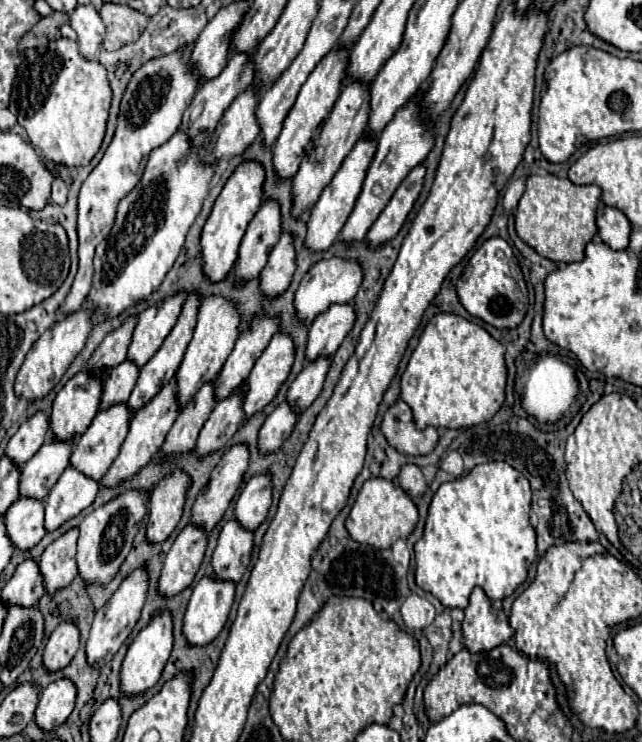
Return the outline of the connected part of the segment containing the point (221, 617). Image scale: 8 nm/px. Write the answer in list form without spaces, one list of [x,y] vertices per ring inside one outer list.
[[[213,577],[201,579],[193,589],[183,617],[183,635],[187,635],[187,643],[195,643],[195,647],[211,643],[229,617],[233,597],[233,583],[217,581]]]

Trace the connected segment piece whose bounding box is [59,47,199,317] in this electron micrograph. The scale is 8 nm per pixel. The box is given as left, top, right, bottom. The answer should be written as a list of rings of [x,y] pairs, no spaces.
[[[189,47],[159,59],[151,59],[141,69],[137,69],[133,79],[129,81],[121,101],[121,113],[117,119],[115,137],[107,147],[99,165],[89,173],[89,177],[81,185],[79,219],[77,219],[79,269],[67,299],[59,305],[61,317],[67,317],[83,307],[85,297],[91,289],[93,253],[95,247],[111,233],[111,227],[115,223],[117,203],[139,183],[143,175],[143,167],[147,165],[147,155],[155,147],[167,143],[167,139],[171,139],[171,135],[179,129],[181,115],[191,103],[197,87],[199,87],[197,75],[189,67]]]

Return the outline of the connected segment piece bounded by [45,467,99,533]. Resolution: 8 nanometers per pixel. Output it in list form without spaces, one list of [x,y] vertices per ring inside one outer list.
[[[67,467],[45,501],[45,529],[51,533],[65,521],[87,509],[99,491],[99,483],[87,479],[73,467]]]

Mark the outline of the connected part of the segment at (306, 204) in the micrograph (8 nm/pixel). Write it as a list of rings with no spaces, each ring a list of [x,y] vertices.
[[[349,83],[343,87],[339,99],[335,101],[335,107],[327,119],[327,123],[323,125],[323,131],[315,143],[315,147],[311,149],[311,153],[307,153],[307,157],[303,159],[297,175],[293,177],[293,189],[291,189],[291,215],[295,219],[301,219],[305,211],[309,211],[321,191],[331,183],[335,171],[341,167],[343,159],[349,155],[349,151],[355,147],[355,143],[359,141],[359,135],[365,133],[365,125],[367,125],[367,115],[369,115],[369,89],[363,87],[361,83]]]

